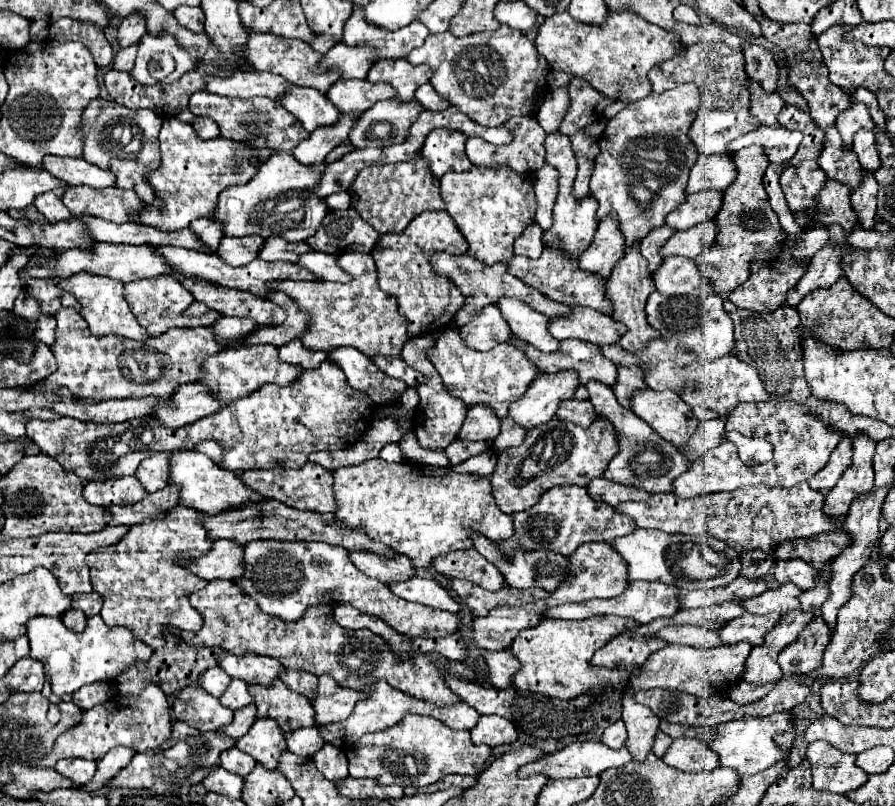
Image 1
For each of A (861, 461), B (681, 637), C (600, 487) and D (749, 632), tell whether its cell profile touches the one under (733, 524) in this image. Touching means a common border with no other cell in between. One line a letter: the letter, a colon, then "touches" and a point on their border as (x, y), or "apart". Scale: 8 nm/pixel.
A: touches (823, 511)
B: apart
C: touches (632, 501)
D: apart

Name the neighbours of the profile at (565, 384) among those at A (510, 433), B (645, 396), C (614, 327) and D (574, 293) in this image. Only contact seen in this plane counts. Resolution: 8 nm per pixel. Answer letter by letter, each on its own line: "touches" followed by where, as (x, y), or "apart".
A: touches (515, 423)
B: apart
C: apart
D: apart

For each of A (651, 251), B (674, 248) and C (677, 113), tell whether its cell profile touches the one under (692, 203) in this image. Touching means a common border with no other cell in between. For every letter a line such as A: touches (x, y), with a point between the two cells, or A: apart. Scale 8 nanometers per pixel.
A: touches (670, 226)
B: touches (693, 225)
C: touches (674, 208)

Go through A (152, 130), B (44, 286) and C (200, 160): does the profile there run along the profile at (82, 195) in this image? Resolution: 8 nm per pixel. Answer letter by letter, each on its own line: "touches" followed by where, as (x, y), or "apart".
A: touches (133, 190)
B: apart
C: touches (137, 211)

